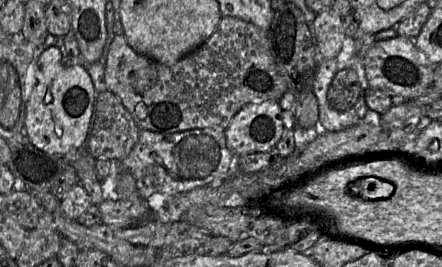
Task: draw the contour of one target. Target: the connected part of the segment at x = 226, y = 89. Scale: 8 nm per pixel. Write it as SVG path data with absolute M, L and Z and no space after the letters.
M222 16L217 29L205 43L171 66L138 54L123 35L115 35L104 64L106 87L119 98L140 129L162 134L201 128L226 129L245 105L279 101L288 91L275 66L266 33L242 19Z

